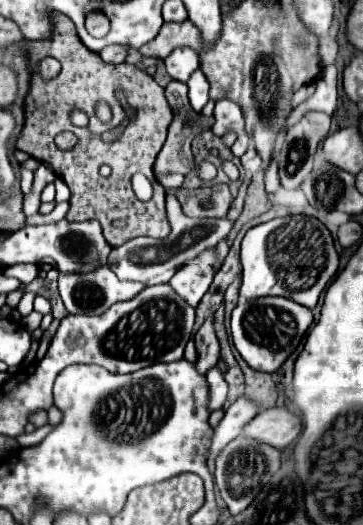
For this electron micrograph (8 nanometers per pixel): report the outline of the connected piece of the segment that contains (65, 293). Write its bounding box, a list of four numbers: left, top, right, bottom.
[59,264,145,314]

